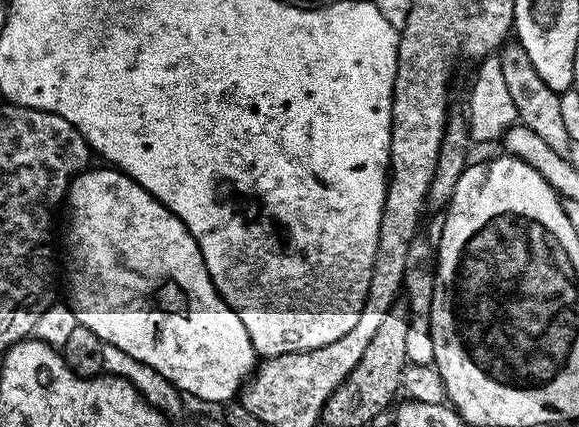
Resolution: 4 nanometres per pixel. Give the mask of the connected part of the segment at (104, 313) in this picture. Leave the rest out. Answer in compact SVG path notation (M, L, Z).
M87 168L70 181L68 207L70 206L70 298L68 305L74 311L79 323L85 324L96 336L100 336L103 344L126 350L132 360L140 360L140 364L148 364L148 368L156 368L164 380L168 380L180 392L191 394L202 402L229 403L239 397L244 383L256 369L256 355L252 348L252 340L248 340L248 328L240 321L240 316L218 294L218 289L206 271L202 253L198 250L198 241L186 230L186 225L166 209L158 199L153 198L141 184L132 180L117 168L94 170Z

